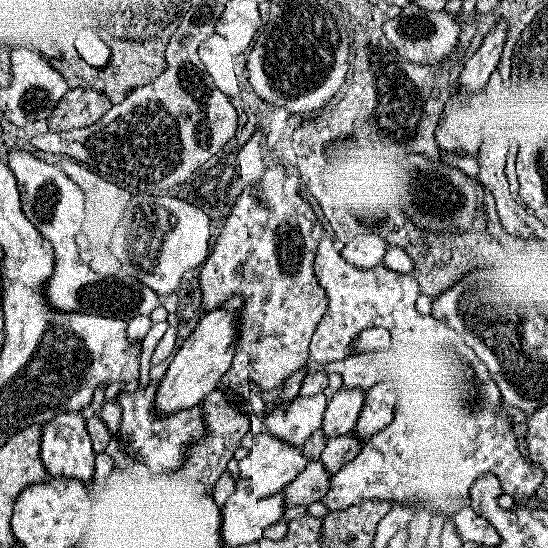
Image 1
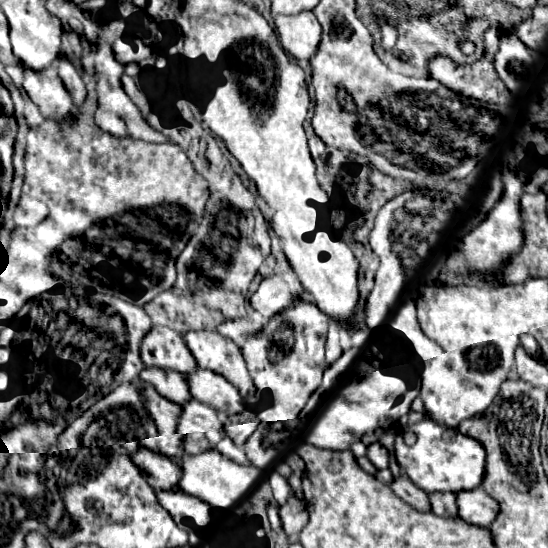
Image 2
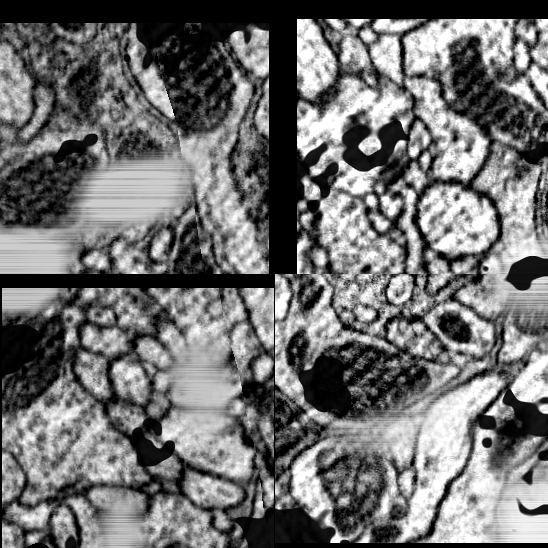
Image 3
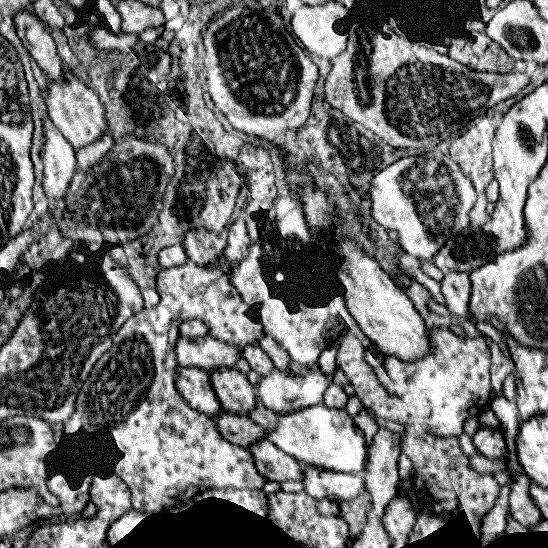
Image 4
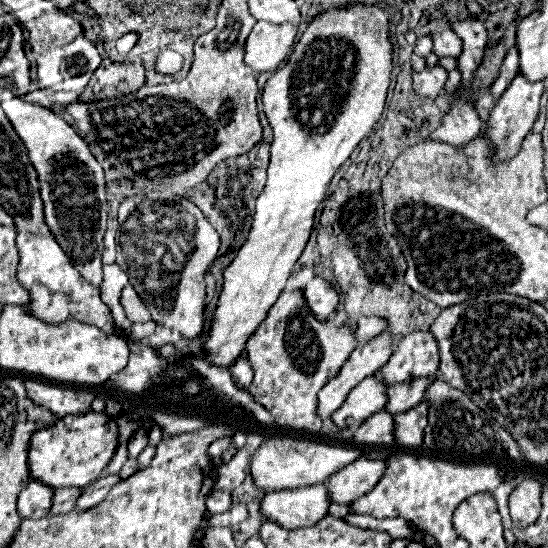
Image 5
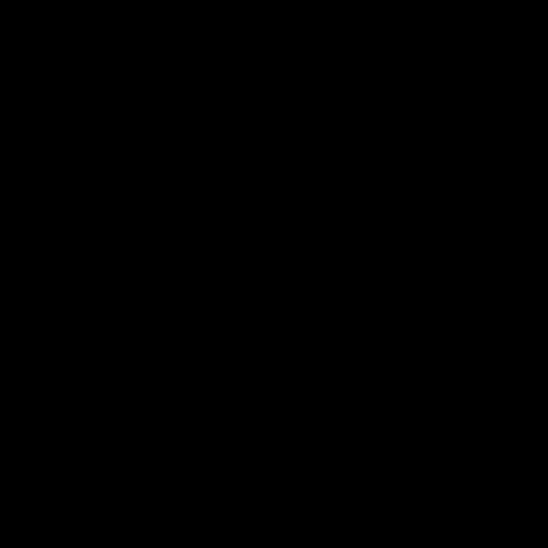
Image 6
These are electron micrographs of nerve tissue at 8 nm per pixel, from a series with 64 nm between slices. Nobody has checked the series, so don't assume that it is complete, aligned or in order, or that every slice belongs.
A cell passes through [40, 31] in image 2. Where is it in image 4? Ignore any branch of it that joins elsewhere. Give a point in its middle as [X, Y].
[40, 46]

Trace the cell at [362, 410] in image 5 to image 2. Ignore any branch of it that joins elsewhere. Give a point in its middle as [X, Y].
[205, 387]

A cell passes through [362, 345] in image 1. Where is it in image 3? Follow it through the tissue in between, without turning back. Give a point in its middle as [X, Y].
[100, 316]

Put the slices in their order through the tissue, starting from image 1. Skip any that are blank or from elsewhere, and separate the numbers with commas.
1, 4, 3, 5, 2

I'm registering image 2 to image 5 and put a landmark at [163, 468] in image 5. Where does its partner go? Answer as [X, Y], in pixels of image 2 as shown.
[351, 480]

